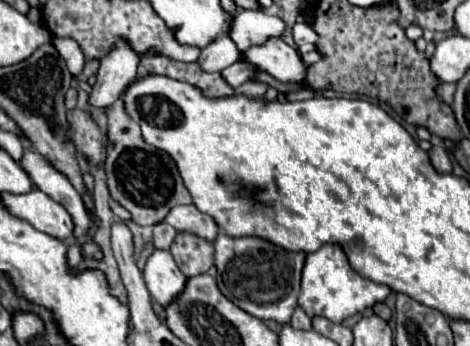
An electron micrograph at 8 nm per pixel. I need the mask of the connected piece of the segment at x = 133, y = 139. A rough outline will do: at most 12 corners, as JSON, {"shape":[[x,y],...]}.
{"shape":[[108,106],[110,196],[156,226],[192,204],[176,162]]}

